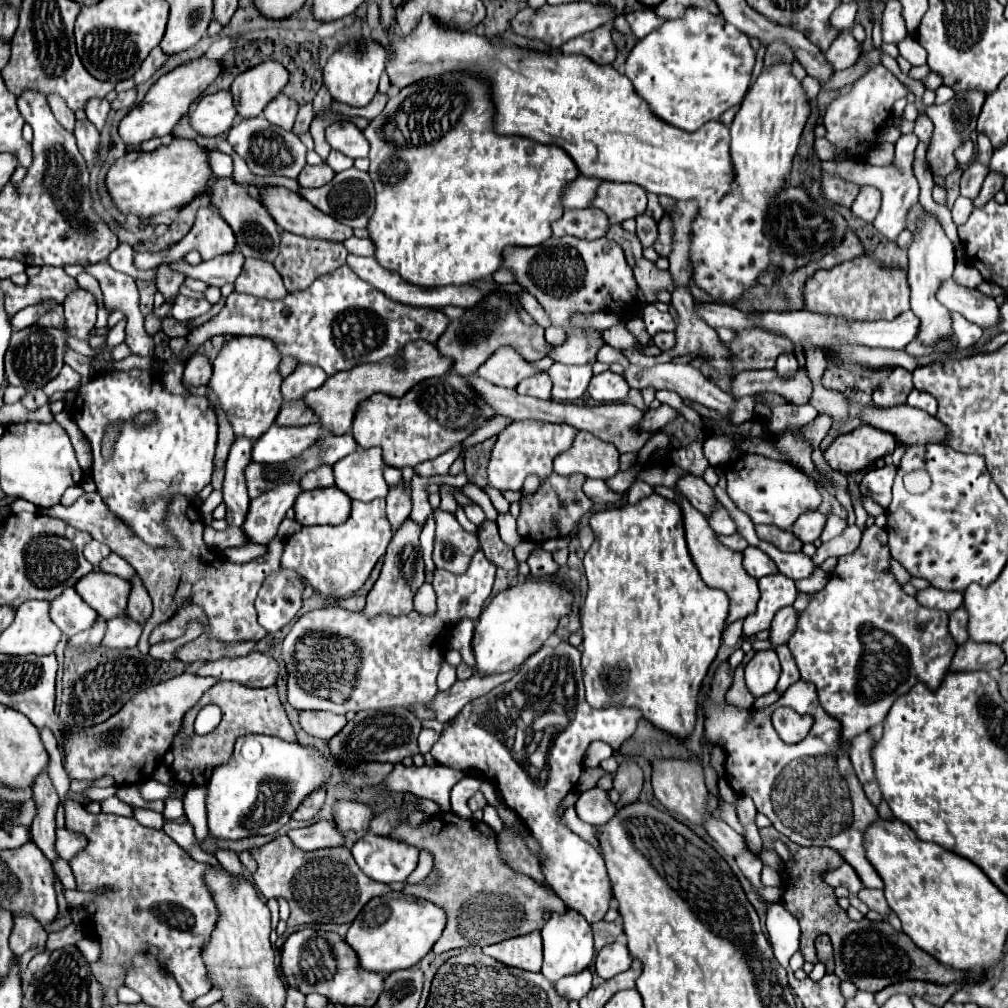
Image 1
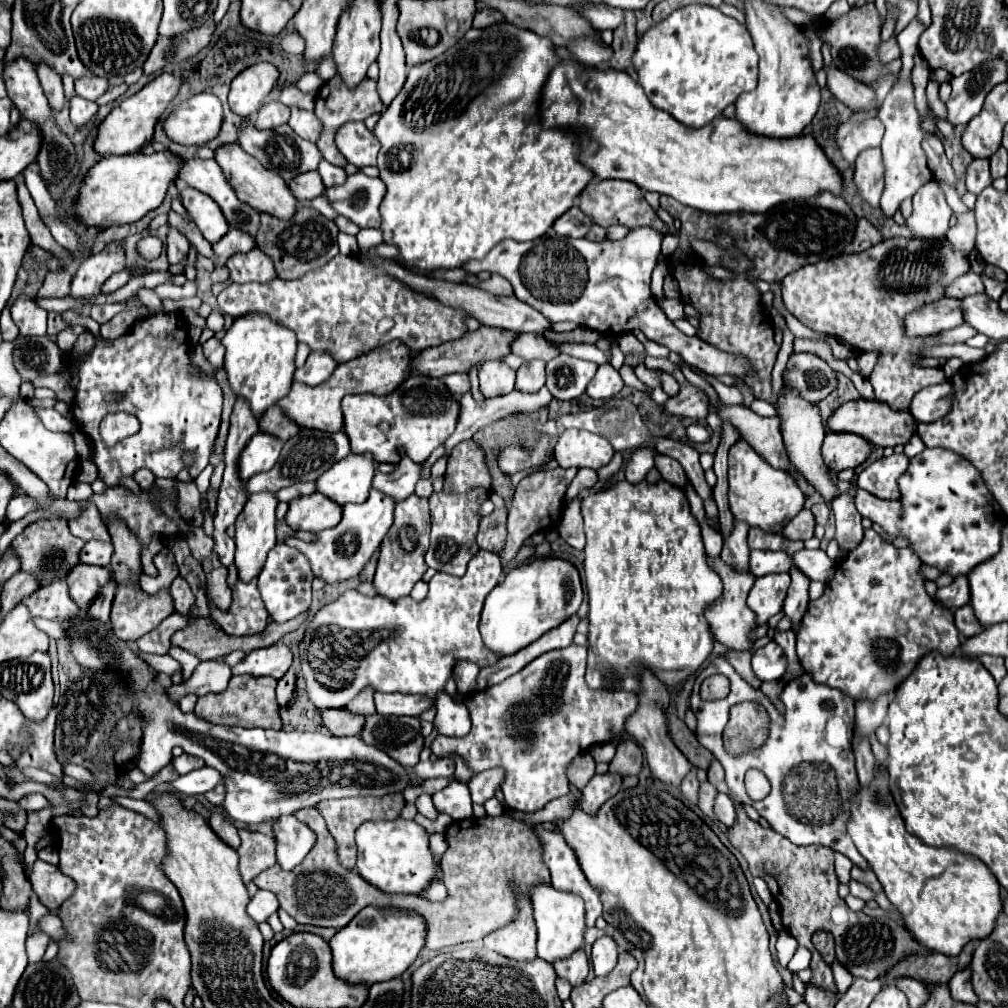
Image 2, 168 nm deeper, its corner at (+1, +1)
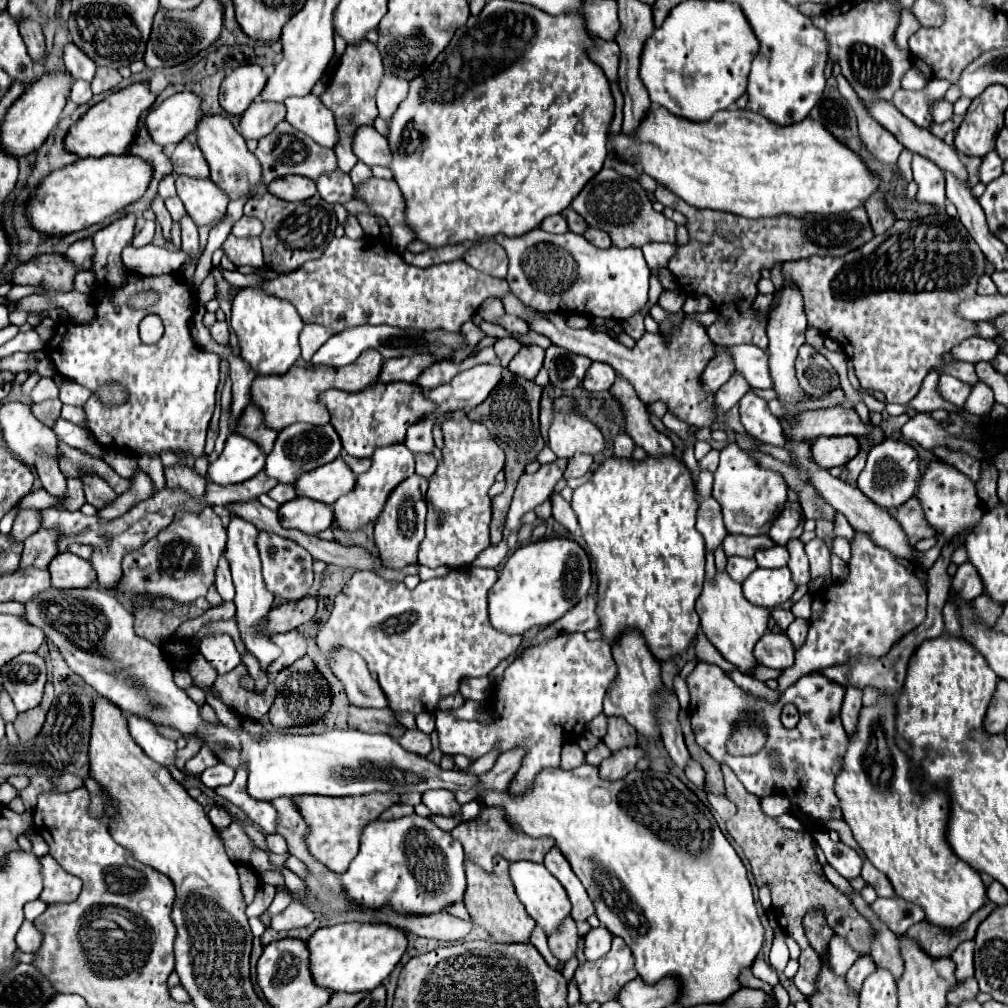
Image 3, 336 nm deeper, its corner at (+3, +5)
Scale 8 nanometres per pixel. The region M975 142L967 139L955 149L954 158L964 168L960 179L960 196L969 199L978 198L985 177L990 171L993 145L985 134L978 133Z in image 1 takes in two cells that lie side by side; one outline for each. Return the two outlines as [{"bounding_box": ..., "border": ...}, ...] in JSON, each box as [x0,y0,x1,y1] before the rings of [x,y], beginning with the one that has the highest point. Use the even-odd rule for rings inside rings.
[{"bounding_box":[960,133,994,199],"border":[[[978,133],[977,136],[975,160],[964,168],[960,179],[960,196],[969,199],[978,198],[985,177],[989,174],[991,155],[994,151],[993,145],[985,134]]]},{"bounding_box":[954,139,976,168],"border":[[[967,139],[961,143],[961,145],[955,149],[954,158],[959,166],[965,168],[975,160],[976,144],[972,140]]]}]

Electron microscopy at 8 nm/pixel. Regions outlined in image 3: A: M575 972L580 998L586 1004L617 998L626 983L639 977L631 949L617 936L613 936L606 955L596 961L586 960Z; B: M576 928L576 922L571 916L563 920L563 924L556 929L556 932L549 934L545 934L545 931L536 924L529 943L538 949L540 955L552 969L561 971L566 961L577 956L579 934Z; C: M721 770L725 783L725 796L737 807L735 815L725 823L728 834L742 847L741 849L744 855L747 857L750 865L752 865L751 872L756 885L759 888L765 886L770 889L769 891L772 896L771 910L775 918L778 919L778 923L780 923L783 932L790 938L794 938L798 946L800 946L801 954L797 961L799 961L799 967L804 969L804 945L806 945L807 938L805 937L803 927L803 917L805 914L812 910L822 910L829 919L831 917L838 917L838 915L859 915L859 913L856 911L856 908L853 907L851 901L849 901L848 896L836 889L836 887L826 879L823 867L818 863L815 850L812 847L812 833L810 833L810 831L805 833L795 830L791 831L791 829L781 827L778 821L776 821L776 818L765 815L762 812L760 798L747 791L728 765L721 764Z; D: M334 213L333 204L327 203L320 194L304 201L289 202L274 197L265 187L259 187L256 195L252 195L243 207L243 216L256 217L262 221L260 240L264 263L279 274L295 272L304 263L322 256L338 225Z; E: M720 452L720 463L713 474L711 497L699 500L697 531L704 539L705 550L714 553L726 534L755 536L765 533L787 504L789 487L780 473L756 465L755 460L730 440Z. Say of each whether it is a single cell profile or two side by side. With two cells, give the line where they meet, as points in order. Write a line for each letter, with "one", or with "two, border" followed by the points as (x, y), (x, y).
A: one
B: two, border (547, 934), (546, 942), (549, 950), (563, 963)
C: one
D: one
E: two, border (711, 495), (719, 505), (723, 526), (727, 533)

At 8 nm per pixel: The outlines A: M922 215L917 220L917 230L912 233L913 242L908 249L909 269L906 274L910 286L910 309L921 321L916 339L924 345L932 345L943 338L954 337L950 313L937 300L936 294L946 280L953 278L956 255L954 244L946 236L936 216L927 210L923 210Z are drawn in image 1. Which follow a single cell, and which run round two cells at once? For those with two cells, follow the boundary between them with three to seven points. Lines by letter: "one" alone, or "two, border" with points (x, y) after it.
A: one

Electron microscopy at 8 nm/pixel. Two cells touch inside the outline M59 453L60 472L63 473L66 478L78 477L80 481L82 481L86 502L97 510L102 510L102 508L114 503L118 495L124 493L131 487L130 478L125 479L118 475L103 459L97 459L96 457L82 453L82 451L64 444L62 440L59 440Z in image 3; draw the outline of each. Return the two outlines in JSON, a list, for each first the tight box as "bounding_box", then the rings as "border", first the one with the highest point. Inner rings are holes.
[{"bounding_box":[59,440,131,496],"border":[[[59,440],[59,453],[60,472],[66,478],[79,478],[83,474],[95,473],[95,475],[99,475],[112,486],[117,496],[131,487],[130,478],[125,479],[118,475],[103,459],[97,459],[82,453],[82,451],[64,444],[62,440]]]},{"bounding_box":[79,473,117,510],"border":[[[87,473],[80,475],[79,479],[83,484],[86,502],[97,510],[102,510],[102,508],[109,506],[116,500],[117,493],[115,493],[112,486],[99,475]]]}]

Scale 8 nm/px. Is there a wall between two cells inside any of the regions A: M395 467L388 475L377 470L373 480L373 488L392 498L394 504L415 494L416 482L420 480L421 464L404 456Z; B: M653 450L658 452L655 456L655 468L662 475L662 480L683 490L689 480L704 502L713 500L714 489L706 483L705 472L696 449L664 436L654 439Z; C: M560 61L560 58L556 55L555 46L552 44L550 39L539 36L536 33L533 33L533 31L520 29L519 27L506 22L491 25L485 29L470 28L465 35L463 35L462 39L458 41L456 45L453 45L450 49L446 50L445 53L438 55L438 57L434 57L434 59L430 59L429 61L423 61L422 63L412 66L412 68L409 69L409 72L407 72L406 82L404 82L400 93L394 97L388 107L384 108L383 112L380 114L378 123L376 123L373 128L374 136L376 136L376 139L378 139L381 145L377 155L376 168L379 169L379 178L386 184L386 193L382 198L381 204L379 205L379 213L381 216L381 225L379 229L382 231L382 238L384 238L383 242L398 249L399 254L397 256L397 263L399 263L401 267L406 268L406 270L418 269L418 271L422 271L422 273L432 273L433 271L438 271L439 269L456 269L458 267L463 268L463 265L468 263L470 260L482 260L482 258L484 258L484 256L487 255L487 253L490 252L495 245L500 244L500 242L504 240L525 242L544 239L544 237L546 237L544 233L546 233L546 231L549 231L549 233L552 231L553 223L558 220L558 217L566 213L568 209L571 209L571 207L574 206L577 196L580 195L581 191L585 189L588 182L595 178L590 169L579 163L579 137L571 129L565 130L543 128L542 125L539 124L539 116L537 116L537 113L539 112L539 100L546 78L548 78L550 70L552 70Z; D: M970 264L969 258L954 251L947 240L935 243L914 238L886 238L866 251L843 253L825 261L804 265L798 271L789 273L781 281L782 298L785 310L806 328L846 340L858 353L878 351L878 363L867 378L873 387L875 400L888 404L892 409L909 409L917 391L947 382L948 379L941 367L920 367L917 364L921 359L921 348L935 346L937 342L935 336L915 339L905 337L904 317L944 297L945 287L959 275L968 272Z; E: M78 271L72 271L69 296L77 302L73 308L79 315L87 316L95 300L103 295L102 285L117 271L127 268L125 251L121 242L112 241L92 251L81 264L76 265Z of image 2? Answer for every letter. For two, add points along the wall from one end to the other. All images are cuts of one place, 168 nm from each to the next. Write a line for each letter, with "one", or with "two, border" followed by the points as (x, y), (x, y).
A: one
B: two, border (658, 454), (662, 453), (673, 458), (682, 467), (689, 479)
C: one
D: one
E: one

